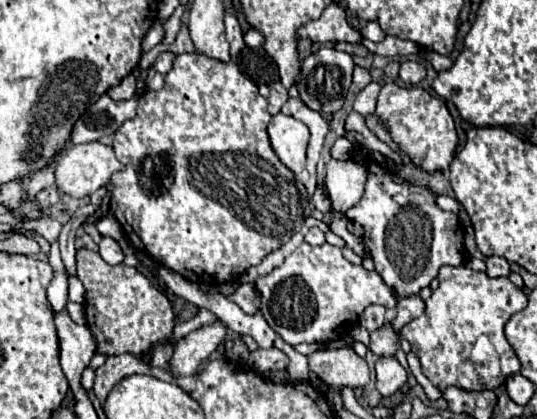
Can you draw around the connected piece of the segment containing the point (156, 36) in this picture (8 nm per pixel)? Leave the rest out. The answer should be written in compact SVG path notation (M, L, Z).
M155 22L155 24L151 26L151 30L147 32L145 40L143 40L143 50L145 50L145 52L147 52L147 50L151 50L151 48L153 48L153 46L157 46L159 42L163 42L163 38L165 38L163 24L161 24L161 22Z

